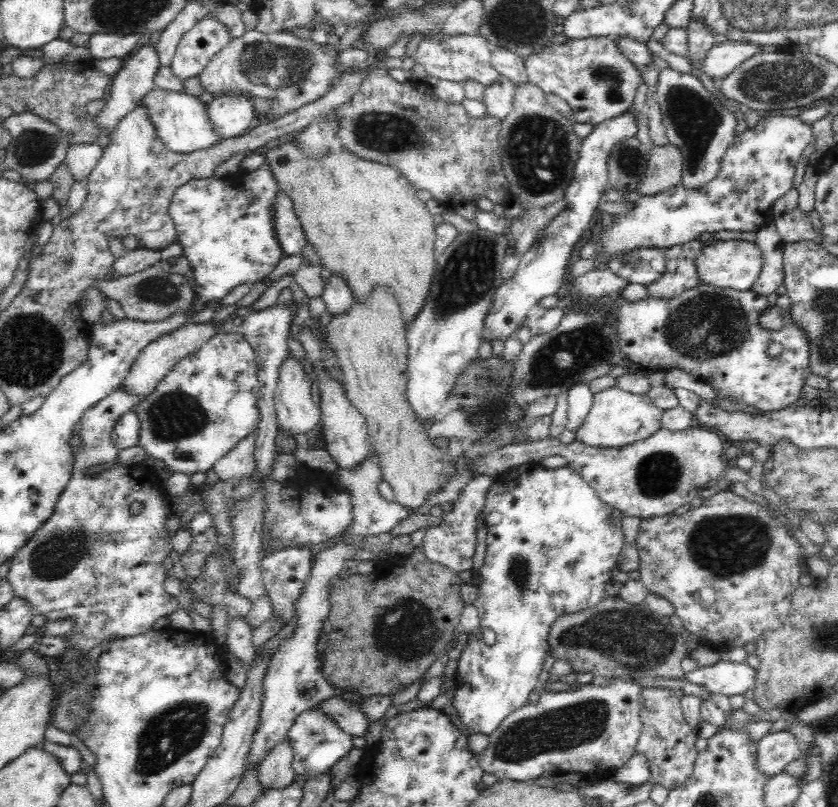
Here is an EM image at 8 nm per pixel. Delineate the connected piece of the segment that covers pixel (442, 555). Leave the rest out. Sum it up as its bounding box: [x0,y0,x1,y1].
[422,475,493,573]

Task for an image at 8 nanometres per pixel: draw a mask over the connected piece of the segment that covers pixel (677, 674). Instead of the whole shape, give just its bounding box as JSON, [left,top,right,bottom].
[548,597,690,680]

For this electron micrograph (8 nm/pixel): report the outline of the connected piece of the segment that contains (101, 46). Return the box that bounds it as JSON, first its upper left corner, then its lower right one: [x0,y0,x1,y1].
[87,34,141,60]

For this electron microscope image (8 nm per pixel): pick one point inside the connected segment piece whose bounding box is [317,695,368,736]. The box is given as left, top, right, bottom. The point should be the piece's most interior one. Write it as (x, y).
(346, 714)

